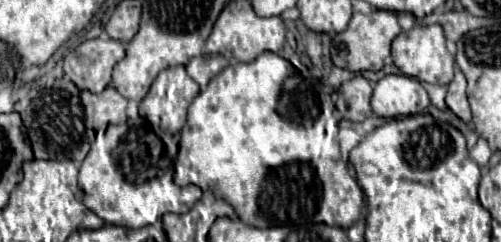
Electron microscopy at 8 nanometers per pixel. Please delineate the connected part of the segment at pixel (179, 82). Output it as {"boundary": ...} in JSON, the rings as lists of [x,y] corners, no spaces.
{"boundary":[[[174,66],[164,70],[168,78],[166,98],[164,98],[164,114],[162,114],[162,130],[176,134],[182,130],[186,122],[186,110],[192,100],[198,96],[200,86],[186,74],[184,66]]]}

